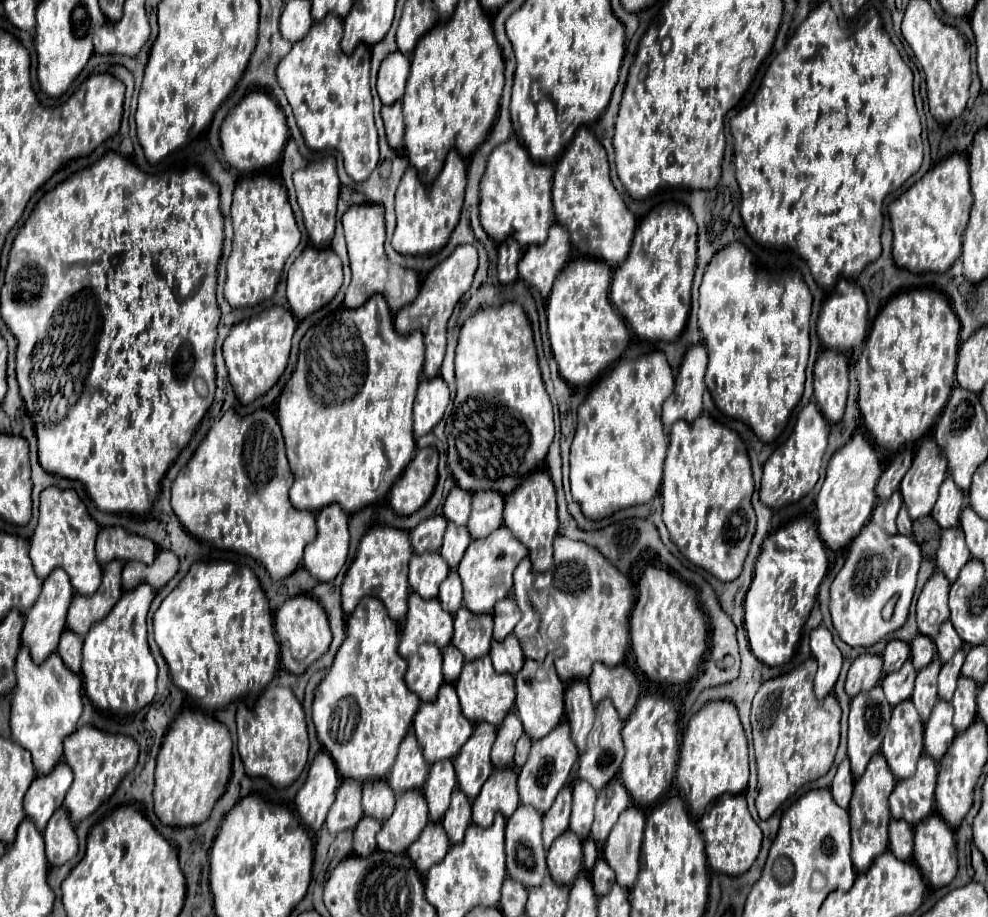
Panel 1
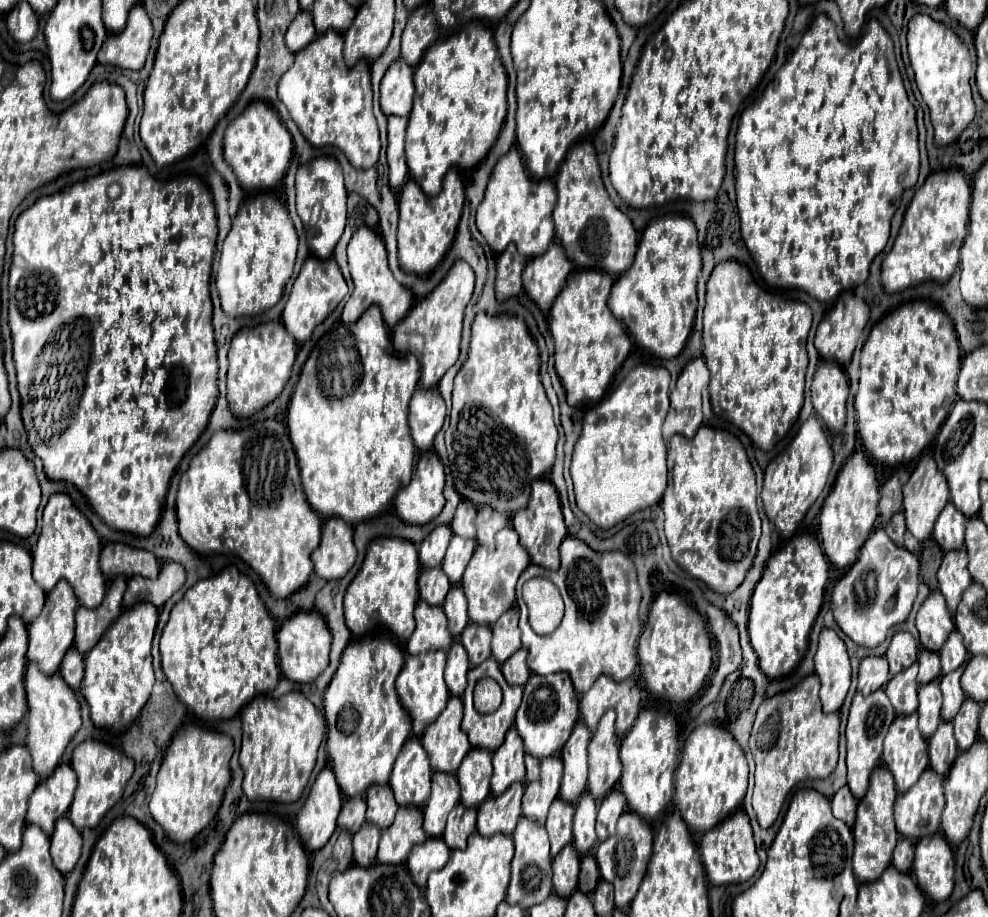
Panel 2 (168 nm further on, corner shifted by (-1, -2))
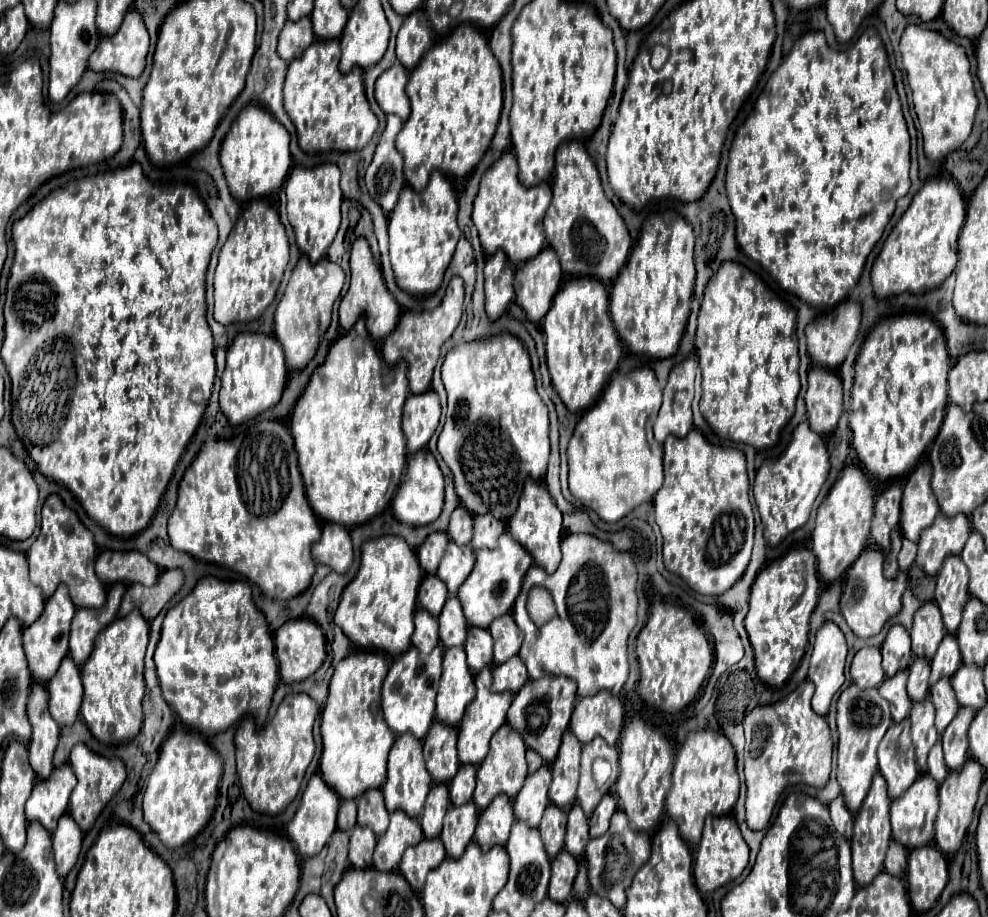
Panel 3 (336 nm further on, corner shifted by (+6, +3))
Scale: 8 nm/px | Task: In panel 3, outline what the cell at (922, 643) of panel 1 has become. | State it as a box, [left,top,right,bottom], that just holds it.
[908,658,930,702]

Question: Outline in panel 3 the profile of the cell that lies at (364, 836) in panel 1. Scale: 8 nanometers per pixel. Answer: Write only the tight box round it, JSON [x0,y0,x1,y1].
[350,826,376,870]

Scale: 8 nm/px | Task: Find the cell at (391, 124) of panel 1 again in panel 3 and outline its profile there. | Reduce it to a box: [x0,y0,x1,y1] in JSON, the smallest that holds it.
[364,114,406,214]

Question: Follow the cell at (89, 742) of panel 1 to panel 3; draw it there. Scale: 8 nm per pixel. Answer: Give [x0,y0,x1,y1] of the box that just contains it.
[70,744,126,832]

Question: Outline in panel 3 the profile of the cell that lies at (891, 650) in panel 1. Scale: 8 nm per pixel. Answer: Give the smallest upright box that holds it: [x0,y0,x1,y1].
[882,626,912,676]

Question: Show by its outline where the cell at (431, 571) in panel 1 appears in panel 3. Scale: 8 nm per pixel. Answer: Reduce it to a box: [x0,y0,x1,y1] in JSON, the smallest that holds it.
[418,574,448,618]

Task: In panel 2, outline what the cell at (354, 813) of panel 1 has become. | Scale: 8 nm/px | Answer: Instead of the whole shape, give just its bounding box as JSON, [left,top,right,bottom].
[337,797,365,833]

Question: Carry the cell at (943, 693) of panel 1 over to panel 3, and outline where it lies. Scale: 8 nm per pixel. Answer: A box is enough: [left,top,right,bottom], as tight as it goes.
[930,678,960,732]

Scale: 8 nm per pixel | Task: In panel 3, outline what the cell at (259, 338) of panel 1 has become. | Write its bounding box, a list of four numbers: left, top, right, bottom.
[220,332,288,426]

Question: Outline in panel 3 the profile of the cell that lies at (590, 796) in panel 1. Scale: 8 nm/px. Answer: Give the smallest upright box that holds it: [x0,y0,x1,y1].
[564,804,590,858]

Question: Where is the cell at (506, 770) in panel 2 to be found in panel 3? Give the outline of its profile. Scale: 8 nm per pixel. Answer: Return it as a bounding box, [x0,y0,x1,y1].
[474,722,528,810]

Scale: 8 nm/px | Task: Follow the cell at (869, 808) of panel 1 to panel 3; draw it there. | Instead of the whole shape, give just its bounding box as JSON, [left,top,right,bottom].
[852,774,892,886]

